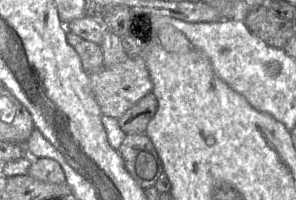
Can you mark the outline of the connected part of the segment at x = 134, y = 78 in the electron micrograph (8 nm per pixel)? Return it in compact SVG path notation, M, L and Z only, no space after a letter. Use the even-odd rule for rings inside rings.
M128 57L114 66L90 73L92 91L103 115L119 119L140 99L152 93L153 84L141 57Z

